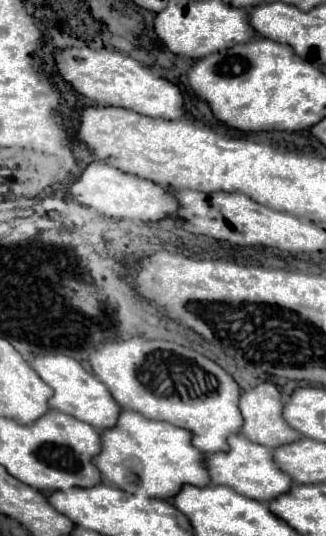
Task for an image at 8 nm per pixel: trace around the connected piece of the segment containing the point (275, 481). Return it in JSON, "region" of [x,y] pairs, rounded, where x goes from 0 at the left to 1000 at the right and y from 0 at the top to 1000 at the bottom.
{"region":[[[748,812],[699,815],[699,830],[706,830],[706,845],[656,845],[656,849],[632,853],[632,871],[644,879],[650,905],[699,905],[755,927],[779,927],[779,931],[816,935],[816,938],[828,938],[834,931],[890,916],[902,897],[877,879],[865,879],[847,868],[834,841],[822,834],[773,826]]]}

